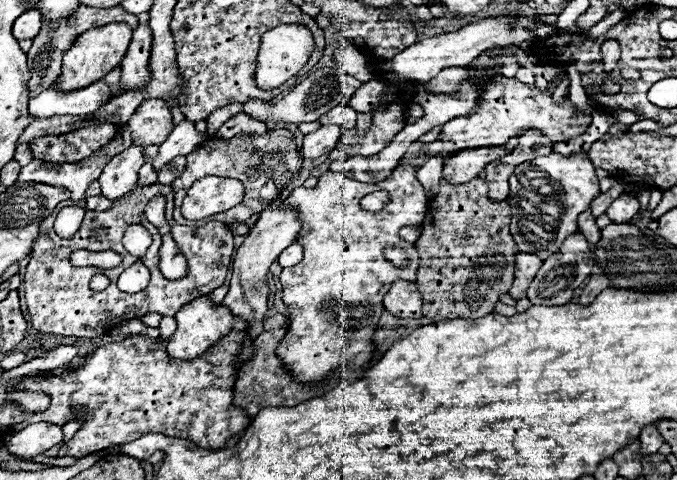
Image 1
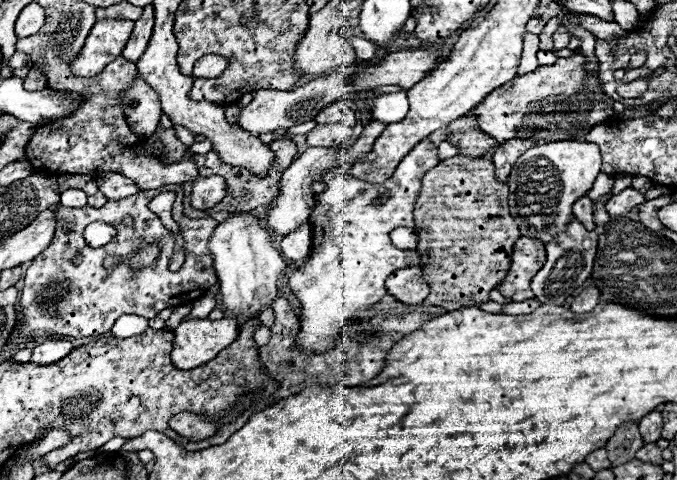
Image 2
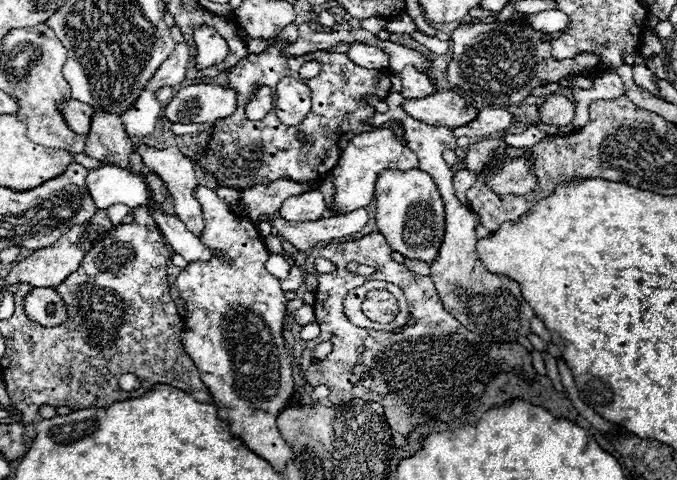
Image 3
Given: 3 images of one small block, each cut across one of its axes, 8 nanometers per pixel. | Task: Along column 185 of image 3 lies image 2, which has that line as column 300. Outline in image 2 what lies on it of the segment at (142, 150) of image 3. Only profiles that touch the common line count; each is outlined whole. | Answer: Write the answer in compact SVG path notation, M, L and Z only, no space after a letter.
M306 148L284 172L282 172L282 180L280 180L280 194L270 202L270 210L266 212L266 228L274 234L286 236L290 234L294 228L300 226L300 222L304 224L310 214L312 214L312 206L314 206L314 192L312 192L312 182L318 180L320 176L324 176L332 166L334 160L338 156L338 148Z

